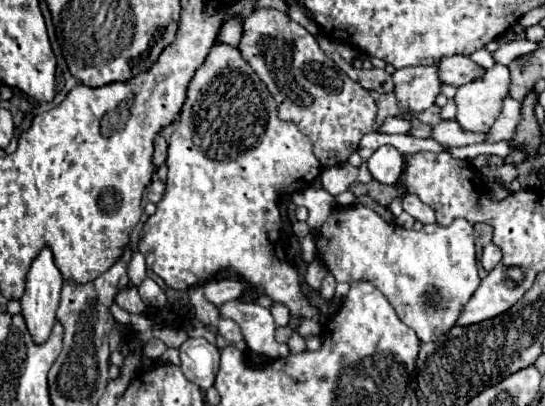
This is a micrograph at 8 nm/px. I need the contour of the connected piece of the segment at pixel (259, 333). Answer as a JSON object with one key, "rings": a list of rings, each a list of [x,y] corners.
{"rings":[[[227,301],[219,307],[219,313],[223,319],[233,319],[239,323],[243,335],[245,335],[245,343],[251,351],[267,355],[267,357],[287,357],[289,349],[285,343],[277,343],[273,333],[275,333],[275,323],[273,323],[273,315],[267,307],[261,307],[259,303],[243,303],[243,301]]]}

